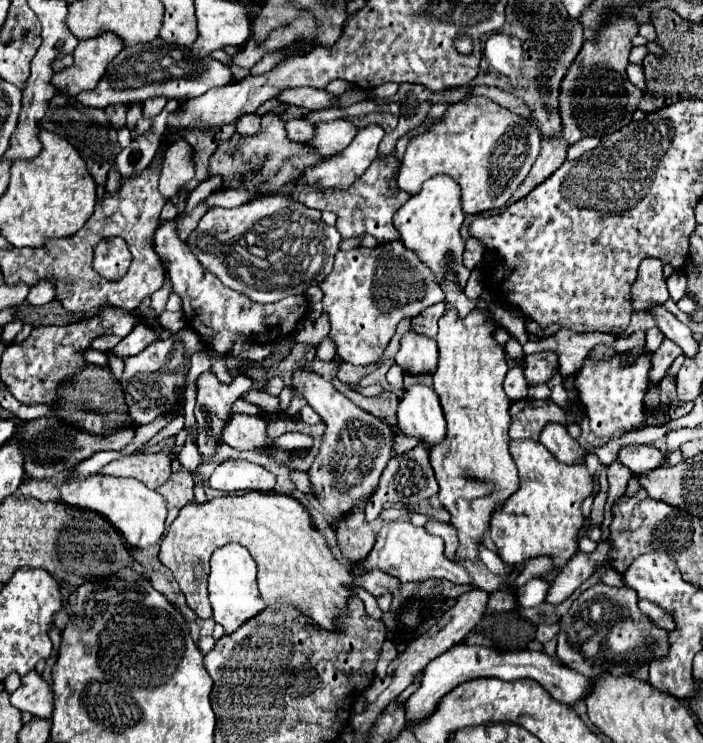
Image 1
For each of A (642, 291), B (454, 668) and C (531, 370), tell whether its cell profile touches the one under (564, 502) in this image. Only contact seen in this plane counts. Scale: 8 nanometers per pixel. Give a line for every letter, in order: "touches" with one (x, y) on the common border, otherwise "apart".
A: apart
B: apart
C: apart

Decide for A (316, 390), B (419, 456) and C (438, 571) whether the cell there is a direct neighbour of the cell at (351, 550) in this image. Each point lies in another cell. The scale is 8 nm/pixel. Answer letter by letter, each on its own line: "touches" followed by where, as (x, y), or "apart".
A: touches (351, 510)
B: touches (364, 513)
C: touches (371, 549)

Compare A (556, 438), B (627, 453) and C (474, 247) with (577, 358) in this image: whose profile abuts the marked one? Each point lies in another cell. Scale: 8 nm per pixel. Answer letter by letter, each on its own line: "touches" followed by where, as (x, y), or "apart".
A: apart
B: apart
C: apart

